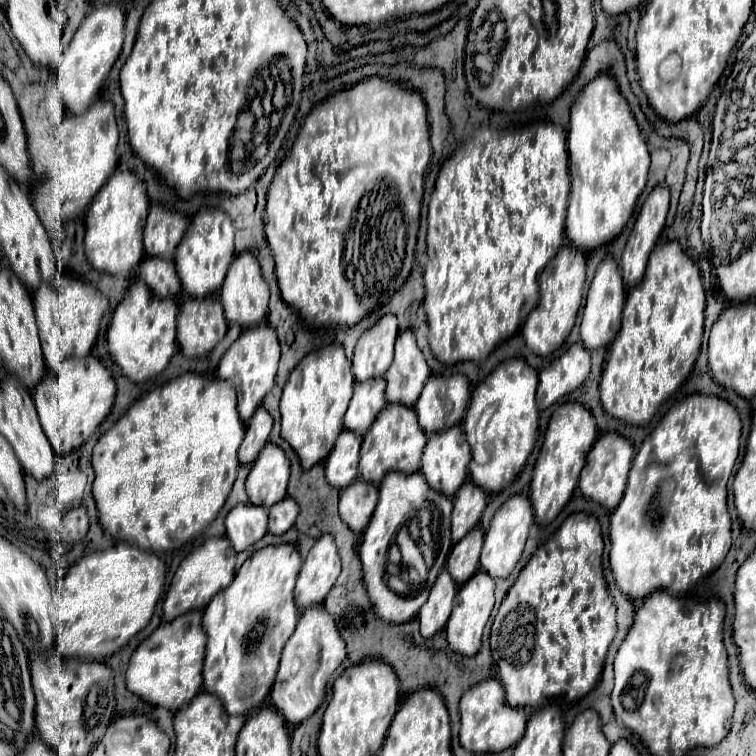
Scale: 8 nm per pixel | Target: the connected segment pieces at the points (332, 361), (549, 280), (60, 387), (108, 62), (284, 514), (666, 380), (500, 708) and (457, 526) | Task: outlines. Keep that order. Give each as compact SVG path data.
M335 343L319 351L311 351L291 373L281 397L281 437L295 449L305 471L315 463L321 463L331 453L339 433L343 431L343 417L353 395L353 385L355 379L351 363L345 349Z
M563 247L543 271L539 283L541 283L541 301L523 323L521 333L525 337L527 347L535 355L547 357L563 345L563 341L567 339L567 335L575 325L577 311L583 299L583 285L585 285L585 253L573 247Z
M87 355L85 363L65 365L53 379L43 379L43 389L35 389L33 401L45 435L51 441L57 459L81 447L109 415L115 401L115 381L99 359Z
M101 5L95 7L75 33L71 45L65 49L63 63L57 69L57 89L61 93L61 103L71 115L85 113L93 99L97 97L105 77L109 75L113 63L119 57L123 45L123 25L125 13L121 5Z
M285 497L279 505L273 505L269 509L269 533L271 535L287 533L293 527L297 513L299 513L299 507L289 497Z
M677 241L659 243L651 253L651 261L647 263L647 277L643 279L643 285L637 285L627 295L619 337L615 337L615 341L607 349L607 361L599 385L603 411L613 419L629 423L633 427L647 425L661 407L661 403L671 393L675 393L689 377L701 351L703 321L705 321L705 291L699 269L681 251Z
M487 679L471 687L459 705L461 713L461 729L459 741L463 749L471 753L501 753L507 747L513 747L519 737L523 737L523 729L527 723L527 713L523 709L511 709L503 697L503 687L497 679Z
M465 483L463 489L453 497L453 519L451 519L451 541L461 541L471 529L477 527L479 517L487 505L487 495L473 483Z

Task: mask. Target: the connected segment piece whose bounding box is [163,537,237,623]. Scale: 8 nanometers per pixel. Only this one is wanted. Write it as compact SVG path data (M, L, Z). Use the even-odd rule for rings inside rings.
M227 537L221 539L209 539L201 547L197 547L191 555L187 555L179 569L173 575L173 581L167 589L167 595L163 599L163 623L169 623L189 611L203 611L207 603L223 591L235 577L235 555L237 551L227 541Z

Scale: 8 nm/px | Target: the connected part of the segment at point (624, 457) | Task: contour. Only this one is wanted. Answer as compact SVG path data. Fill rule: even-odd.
M605 433L603 437L599 437L599 441L593 445L593 449L587 455L587 463L585 463L581 479L579 479L579 489L581 489L583 497L613 511L619 505L619 501L623 499L633 453L635 453L635 449L633 449L631 441L627 441L625 437L621 437L617 433Z

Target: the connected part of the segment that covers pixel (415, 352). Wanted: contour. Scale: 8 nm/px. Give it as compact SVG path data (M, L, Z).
M411 329L401 331L395 343L393 363L385 373L387 403L403 403L405 407L413 407L429 375L431 369L415 343L415 335L411 333Z

